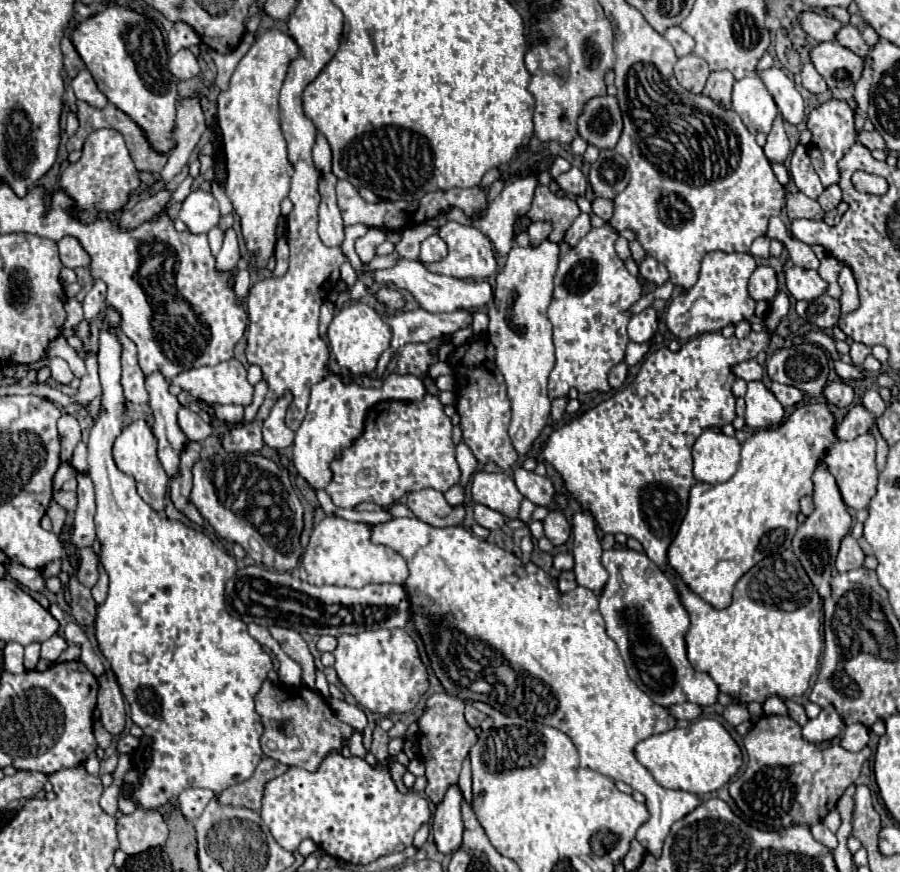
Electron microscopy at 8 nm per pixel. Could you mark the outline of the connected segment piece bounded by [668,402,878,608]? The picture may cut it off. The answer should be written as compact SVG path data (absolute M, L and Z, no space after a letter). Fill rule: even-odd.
M808 402L800 404L784 424L776 428L756 430L744 444L742 444L742 460L738 464L736 474L722 484L706 484L698 482L690 490L688 512L682 520L682 526L670 544L668 550L668 564L682 576L682 580L700 594L706 602L714 608L726 608L732 600L734 584L746 570L758 564L762 558L770 554L780 554L782 550L790 548L790 542L798 528L798 512L800 512L800 498L812 496L812 474L816 466L824 462L828 472L836 478L838 490L842 500L852 510L862 510L868 506L870 498L876 490L878 470L876 470L876 440L872 434L862 434L854 440L838 440L836 438L836 418L830 412L828 404L824 402Z

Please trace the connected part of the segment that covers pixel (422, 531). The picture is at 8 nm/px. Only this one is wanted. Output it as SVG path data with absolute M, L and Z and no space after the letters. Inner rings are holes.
M394 518L392 522L386 522L386 524L376 524L372 526L372 542L374 544L384 544L384 546L390 546L394 548L398 554L402 554L408 562L408 568L410 568L410 576L408 580L404 582L408 594L410 594L410 610L412 610L412 618L416 622L416 630L420 632L422 640L424 640L424 646L426 646L426 652L428 652L428 658L432 662L432 670L434 674L438 676L438 680L442 682L444 690L460 700L480 700L480 702L486 702L488 706L492 706L494 710L502 712L502 714L508 714L508 716L520 716L524 720L534 720L534 722L542 722L546 726L552 726L552 728L558 728L562 730L566 736L570 736L570 740L574 742L578 754L580 754L580 766L582 768L590 768L590 770L596 770L596 772L602 772L606 776L610 776L612 780L622 780L626 784L630 784L634 790L638 790L640 794L644 794L646 798L646 808L648 808L648 814L650 818L638 828L636 832L636 840L644 846L646 852L650 854L660 854L662 850L662 844L664 844L664 838L670 830L670 826L676 822L676 820L682 820L686 814L690 814L694 808L698 808L702 804L702 800L696 796L696 794L690 794L690 792L684 792L684 790L672 790L672 788L664 788L660 786L652 772L648 768L644 768L636 754L634 754L634 748L640 740L646 740L654 734L662 734L662 732L668 732L672 728L676 728L676 718L670 714L668 708L656 704L654 700L650 700L650 696L646 696L642 690L638 690L638 686L630 680L628 672L626 672L626 666L624 666L624 660L616 648L616 642L606 634L606 628L604 628L604 620L598 612L598 596L584 588L584 586L578 586L574 588L572 592L566 592L562 594L558 590L558 584L556 580L546 574L542 568L538 568L536 564L528 562L526 566L520 562L520 558L516 558L514 554L498 548L496 544L488 544L486 540L480 540L476 538L470 530L462 528L462 526L450 526L450 528L434 528L418 518Z

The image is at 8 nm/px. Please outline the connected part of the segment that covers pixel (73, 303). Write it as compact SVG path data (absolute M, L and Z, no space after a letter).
M68 298L64 308L66 308L66 312L68 312L68 318L66 318L66 322L64 322L62 334L64 334L64 336L72 336L74 330L76 330L76 326L78 326L78 322L82 320L82 304L80 304L76 298Z

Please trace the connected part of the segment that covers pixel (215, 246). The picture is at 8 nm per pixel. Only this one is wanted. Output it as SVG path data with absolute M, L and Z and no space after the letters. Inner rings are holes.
M216 226L216 228L212 228L210 232L208 232L208 240L210 240L210 248L212 248L212 252L216 254L220 248L222 248L222 240L224 240L224 232Z

